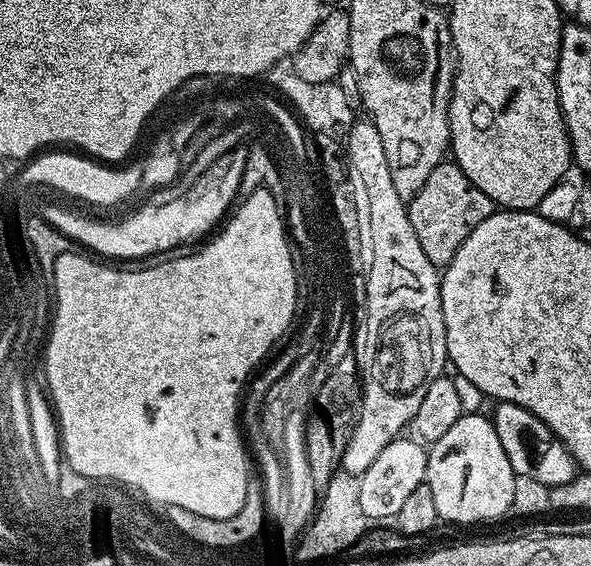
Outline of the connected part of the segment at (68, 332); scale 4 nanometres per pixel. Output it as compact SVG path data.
M257 189L241 206L238 204L236 208L232 210L231 216L224 222L225 230L218 235L214 241L206 240L198 253L189 253L186 257L177 257L174 261L165 261L162 265L153 265L150 269L112 269L112 264L103 263L107 265L100 265L100 260L94 259L92 256L80 257L77 251L70 251L59 255L57 261L53 265L51 272L51 285L55 290L57 288L57 297L55 293L55 309L57 305L57 314L55 312L51 317L51 328L47 333L47 344L45 349L45 381L49 384L47 386L48 396L51 398L52 408L55 410L56 422L60 430L60 448L63 450L64 460L69 460L68 468L72 470L78 477L84 479L100 479L102 481L111 481L114 483L120 483L122 486L130 485L130 490L136 491L142 498L148 499L150 502L157 502L163 505L174 505L175 507L187 507L187 511L195 511L195 515L203 515L207 519L227 519L231 515L235 515L243 507L243 503L247 499L247 483L251 480L251 473L249 473L249 461L245 458L245 445L243 440L243 429L239 424L239 406L243 401L243 390L246 388L247 382L254 376L256 365L264 359L269 353L269 348L284 335L289 329L289 324L292 323L294 314L298 310L293 305L293 273L287 271L287 255L285 253L285 241L280 241L275 236L275 231L278 229L277 225L277 212L282 209L277 201L268 193L265 189Z

